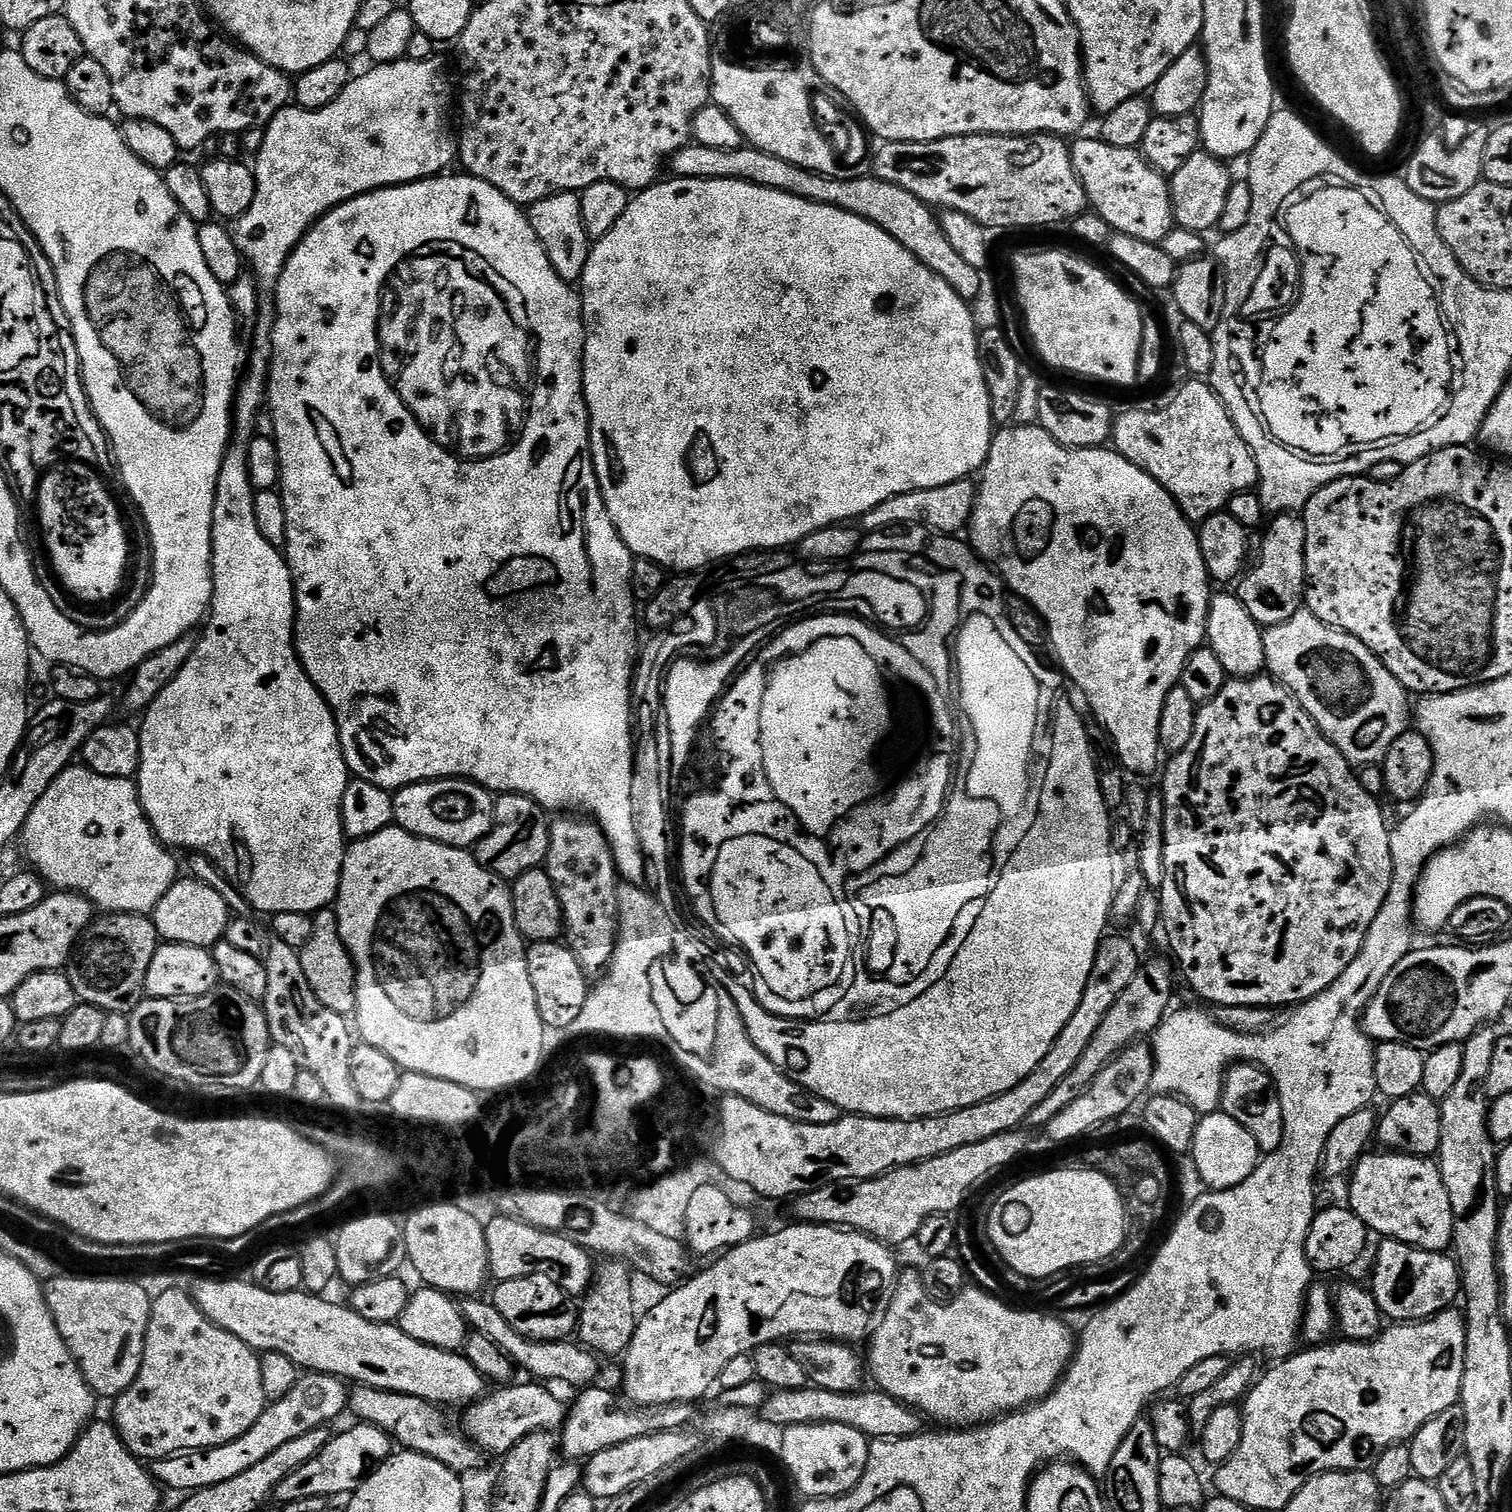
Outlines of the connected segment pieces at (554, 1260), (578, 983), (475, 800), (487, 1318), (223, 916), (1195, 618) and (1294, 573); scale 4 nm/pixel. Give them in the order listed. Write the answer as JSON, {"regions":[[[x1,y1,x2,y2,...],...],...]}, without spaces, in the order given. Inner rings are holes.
{"regions":[[[494,1218,484,1225,488,1267,497,1281,549,1276,573,1298,580,1298,591,1288,594,1279,594,1260,588,1249,570,1242,557,1232,543,1232,534,1226,506,1218],[592,1259,592,1260,591,1260]],[[547,940,541,944,533,943,527,949,530,986,534,986,534,1002,538,1002,538,1014,545,1029,566,1030,582,1014,590,991,590,980,582,970,578,958,574,958,567,943]],[[453,778,450,780,424,780,420,784,411,784,405,788,399,789,392,797,392,805,394,806,394,821,399,827,405,828,410,834,421,836,423,840,436,840,440,844,449,844,451,848,471,849,477,842,483,838,485,834,492,828,492,817,496,815,496,806,494,803,493,793,481,784,474,784,471,780,462,780]],[[464,1298,459,1301,460,1313,472,1332,482,1334,489,1342,494,1342,498,1350,502,1350,517,1369,529,1372,529,1377,540,1382,552,1382,548,1380,561,1380,564,1384,573,1384,576,1390,583,1390,597,1383,596,1375,600,1372,601,1361,597,1353,589,1352,587,1348,576,1342,568,1340,527,1340,498,1310,488,1298]],[[195,878,187,879,177,879,172,889,162,898,162,902,158,902,154,913,156,932,160,936,161,941,170,944,185,944,186,946,211,949,213,944,224,939,224,932,228,929,228,921,230,919,228,907,226,902,222,902,222,894,218,894,218,890,214,890,208,884,201,884]],[[1004,426,993,435,988,460,978,480,978,495,970,525,970,543,980,555,980,559,995,566,1003,583,1008,583,1022,599,1029,600,1036,607,1037,614,1048,623,1048,632,1052,635,1056,656,1064,667,1063,675,1068,675,1084,691,1097,722,1108,731,1108,736,1116,747,1116,756,1120,759,1121,766,1128,772,1137,772,1140,776,1154,771,1156,763,1159,762,1160,756,1162,757,1158,734,1162,705,1166,702,1166,694,1170,694,1170,690,1179,685,1186,662,1199,648,1205,647,1208,605,1212,603,1214,595,1206,562,1200,560,1202,550,1198,546,1197,529,1185,516,1174,514,1176,511,1174,498,1162,485,1157,484,1154,478,1145,476,1141,468,1122,458,1119,452,1111,447,1067,448,1042,427]],[[1276,514,1267,521,1263,532,1264,541,1260,544,1260,561,1256,565,1253,563,1247,569,1243,579,1239,581,1241,584,1238,595,1242,606,1250,610,1250,618,1254,618,1254,622,1258,622,1261,629,1267,630,1294,618,1294,614,1305,607,1306,526,1299,515]]]}

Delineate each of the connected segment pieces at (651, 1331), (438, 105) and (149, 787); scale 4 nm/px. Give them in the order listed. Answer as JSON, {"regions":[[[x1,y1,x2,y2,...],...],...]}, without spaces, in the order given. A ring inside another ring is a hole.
{"regions":[[[792,1222,789,1228,780,1228,777,1232,770,1233,769,1236,757,1234,746,1243,727,1249,723,1255,713,1259,709,1263,713,1264,705,1272,697,1271,695,1275,685,1280,683,1284,673,1287,669,1291,672,1292,669,1296,662,1297,645,1316,643,1313,639,1317,636,1329,634,1330,634,1338,630,1342,628,1351,622,1357,622,1363,624,1363,625,1392,623,1392,623,1395,633,1405,642,1408,660,1408,664,1404,691,1404,693,1402,700,1402,700,1399,712,1387,714,1389,717,1387,722,1369,733,1358,747,1356,755,1352,756,1348,763,1344,788,1342,793,1338,823,1338,825,1340,839,1340,841,1342,856,1342,852,1340,867,1341,874,1331,874,1321,877,1319,878,1313,882,1308,879,1300,882,1299,881,1301,883,1301,891,1293,898,1279,896,1256,892,1252,895,1251,889,1245,874,1239,872,1236,866,1236,863,1232,853,1232,847,1228,838,1228,831,1224,805,1224,803,1222]],[[405,58,395,60,393,64,377,64,369,67,369,72,364,72,361,76,360,73,353,75,346,86,346,90,342,90,342,94,338,94,338,98,334,98,334,102,330,102,330,106,318,110,310,110,299,106,285,106,278,114,274,114,274,118,263,129,264,141,260,144,260,153,256,156,256,164,254,163,256,173,254,202,250,202,250,210,246,210,246,214,242,214,231,229,238,250,244,255,244,259,250,265,257,281,265,289,275,289,282,270,286,266,290,254,298,246,300,239,327,212,334,211,338,205,345,204,347,200,353,200,367,192,376,192,379,188,395,188,398,184,413,184,416,180,427,180,441,175,445,170,451,169,448,167,452,163,454,165,457,163,458,140,454,135,453,117,452,120,448,117,448,80,444,77,443,70,436,63,435,59,409,60]],[[272,302,261,303,260,314,256,318,254,331,256,337,253,338,252,344,256,349,252,352,252,361,247,361,246,371,243,373,242,379,238,384,238,391,234,397,234,435,231,437,228,449,224,451,224,461,218,470,218,482,216,483,216,493,214,494,214,514,212,515,212,607,206,617,206,623,203,625,204,637,201,635,196,642,194,654,190,654,190,662,186,662,186,666,182,666,182,670,178,674,178,678,174,678,174,682,170,682,170,686,166,686,166,690,162,690,162,694,158,694,158,698,154,703,149,704,143,713,144,725,139,725,140,734,140,771,138,773,138,787,140,790,140,801,144,807,146,818,150,822,150,826,156,831,156,836,161,844,169,849,189,848,189,853,199,854,208,857,225,876,228,881,238,888,244,895,245,900,253,909,256,908,260,912,268,912,267,914,275,914,278,912,306,912,315,914,322,908,329,907,335,901,336,896,340,893,340,875,342,874,342,866,344,865,344,854,346,851,345,841,340,841,340,836,345,835,344,819,342,818,342,802,344,795,348,789,350,773,348,771,348,763,344,757,344,751,340,745,340,731,336,725,336,719,332,713,332,708,324,701,324,695,316,689,314,682,306,674,306,670,300,664,300,655,296,652,296,588,292,585,292,571,288,569,288,562,285,553,279,548,270,546,270,542,266,542,266,538,262,538,262,534,258,530,258,522,254,522,254,498,256,492,250,482,250,470,248,469,248,443,252,441,254,433,257,431,256,419,260,416,260,407,263,409,266,404,268,394,268,378,270,375,270,365,272,363,272,327,276,325,276,306]]]}

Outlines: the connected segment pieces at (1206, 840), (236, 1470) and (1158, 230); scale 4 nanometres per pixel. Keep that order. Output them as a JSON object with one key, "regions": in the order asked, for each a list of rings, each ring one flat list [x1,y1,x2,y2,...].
{"regions":[[[1261,674,1261,675,1259,675,1259,676,1250,676,1250,677,1247,677,1247,678,1228,678,1228,679,1225,679,1225,682,1224,682,1224,685,1223,685,1223,686,1222,686,1222,690,1218,690,1218,694,1217,694,1217,695,1216,695,1216,696,1215,696,1215,698,1213,698,1213,700,1211,700,1211,701,1210,701,1210,702,1209,702,1209,703,1208,703,1208,704,1205,704,1205,705,1203,705,1203,707,1201,707,1201,708,1200,708,1200,709,1199,709,1199,711,1197,711,1197,713,1196,713,1196,721,1195,721,1195,722,1194,722,1194,735,1192,735,1192,736,1191,736,1191,738,1190,738,1190,743,1189,743,1189,744,1187,744,1187,746,1186,746,1186,750,1182,750,1182,751,1181,751,1181,752,1177,752,1177,753,1175,753,1175,755,1173,755,1173,756,1172,756,1172,757,1171,757,1171,759,1169,759,1169,760,1172,760,1172,761,1170,761,1170,762,1169,762,1169,764,1168,764,1168,769,1166,769,1166,770,1165,770,1165,772,1164,772,1164,789,1162,789,1162,795,1163,795,1163,798,1164,798,1164,861,1165,861,1165,862,1166,862,1166,878,1165,878,1165,879,1164,879,1164,885,1163,885,1163,886,1162,886,1162,887,1161,887,1161,888,1159,888,1159,890,1158,890,1158,899,1159,899,1159,901,1160,901,1160,918,1161,918,1161,921,1162,921,1162,932,1163,932,1163,928,1164,928,1164,932,1165,932,1165,934,1166,934,1166,935,1168,935,1168,944,1169,944,1169,946,1170,946,1170,947,1172,947,1172,952,1173,952,1173,954,1174,954,1174,955,1176,955,1176,960,1177,960,1177,961,1176,961,1176,960,1175,960,1175,963,1176,963,1176,964,1177,964,1177,965,1178,965,1178,968,1179,968,1179,964,1178,964,1178,963,1180,963,1180,968,1181,968,1181,970,1182,970,1182,971,1184,971,1184,976,1185,976,1185,978,1186,978,1186,979,1188,979,1188,984,1189,984,1189,986,1190,986,1190,987,1192,987,1192,988,1193,988,1193,990,1194,990,1194,991,1196,991,1196,992,1197,992,1197,994,1198,994,1198,995,1200,995,1200,996,1201,996,1201,998,1202,998,1202,999,1204,999,1204,1000,1209,1000,1209,1002,1210,1002,1210,1003,1212,1003,1212,1006,1219,1006,1219,1007,1222,1007,1222,1008,1225,1008,1225,1007,1226,1007,1226,1006,1262,1006,1262,1007,1263,1007,1263,1008,1270,1008,1270,1009,1273,1009,1273,1010,1276,1010,1276,1009,1279,1009,1279,1007,1278,1007,1278,1006,1279,1006,1279,1004,1288,1004,1288,1005,1287,1005,1287,1006,1295,1006,1295,1005,1297,1005,1297,1004,1302,1004,1302,1003,1304,1003,1304,1001,1306,1001,1306,1000,1309,1000,1309,999,1310,999,1310,998,1314,998,1314,997,1315,997,1315,996,1317,996,1317,995,1318,995,1318,994,1322,994,1322,990,1326,990,1326,989,1327,989,1327,988,1329,988,1329,987,1330,987,1330,986,1331,986,1331,984,1332,984,1332,983,1334,983,1334,981,1335,981,1335,980,1337,980,1337,979,1338,979,1338,977,1340,977,1340,975,1341,975,1341,974,1342,974,1342,970,1346,970,1346,966,1350,966,1350,962,1354,962,1354,958,1355,958,1355,957,1356,957,1356,955,1357,955,1357,954,1358,954,1358,950,1362,950,1362,942,1366,942,1366,930,1370,930,1370,925,1372,925,1372,924,1373,924,1373,922,1374,922,1374,918,1378,918,1378,910,1382,910,1382,902,1386,902,1386,894,1390,894,1390,882,1391,882,1391,881,1392,881,1392,875,1393,875,1393,874,1394,874,1394,862,1393,862,1393,861,1392,861,1392,855,1391,855,1391,854,1390,854,1390,838,1391,838,1391,837,1392,837,1392,833,1391,833,1391,831,1390,831,1390,824,1387,824,1387,822,1386,822,1386,821,1384,821,1384,812,1383,812,1383,810,1382,810,1382,809,1380,809,1380,804,1379,804,1379,803,1381,803,1381,801,1380,801,1380,800,1379,800,1379,799,1377,799,1377,797,1375,797,1375,796,1371,796,1371,795,1370,795,1370,794,1368,794,1368,793,1367,793,1367,792,1366,792,1366,790,1364,790,1364,789,1363,789,1363,788,1362,788,1362,786,1361,786,1361,785,1360,785,1360,782,1359,782,1359,779,1358,779,1358,776,1357,776,1357,773,1356,773,1356,772,1355,772,1355,771,1354,771,1354,768,1353,768,1353,765,1351,765,1351,764,1349,764,1349,762,1348,762,1348,759,1347,759,1347,758,1345,758,1345,756,1343,756,1343,754,1342,754,1342,753,1341,753,1341,752,1340,752,1340,751,1338,751,1338,750,1337,750,1337,748,1336,748,1336,747,1334,747,1334,745,1332,745,1332,744,1331,744,1331,743,1330,743,1330,742,1329,742,1329,740,1328,740,1328,739,1326,739,1326,738,1325,738,1325,737,1324,737,1324,735,1323,735,1323,734,1322,734,1322,733,1320,733,1320,728,1319,728,1319,727,1318,727,1318,725,1317,725,1317,724,1316,724,1316,723,1314,723,1314,721,1312,721,1312,719,1311,719,1311,718,1310,718,1310,714,1306,714,1306,710,1302,710,1302,706,1301,706,1301,705,1300,705,1300,704,1299,704,1299,702,1297,702,1297,701,1296,701,1296,700,1295,700,1295,698,1293,698,1293,697,1292,697,1292,695,1291,695,1291,694,1290,694,1290,693,1288,693,1288,689,1287,689,1287,688,1285,688,1285,687,1284,687,1284,685,1282,685,1282,684,1279,684,1279,682,1278,682,1278,681,1277,681,1277,680,1273,680,1273,679,1272,679,1272,677,1271,677,1271,675,1268,675,1268,674]],[[308,1372,301,1375,300,1380,286,1394,286,1398,278,1398,269,1403,264,1412,242,1434,242,1438,234,1438,234,1442,226,1442,213,1448,187,1448,169,1456,151,1461,150,1471,156,1483,165,1489,173,1488,179,1494,200,1492,210,1486,218,1486,218,1482,230,1482,230,1478,238,1478,238,1474,246,1474,250,1466,258,1466,262,1458,270,1458,274,1450,286,1446,286,1442,294,1442,294,1438,302,1438,302,1434,310,1434,310,1430,331,1425,331,1420,339,1418,350,1404,350,1392,345,1381,339,1376,325,1376,322,1372]],[[1084,138,1073,139,1070,144,1072,165,1086,190,1091,211,1098,213,1111,226,1113,233,1121,232,1130,238,1138,238,1142,242,1160,244,1166,238,1166,234,1170,234,1174,227,1172,195,1168,189,1169,181,1166,179,1165,173,1157,172,1155,168,1151,168,1147,160,1135,148,1110,146,1099,138,1080,139]]]}

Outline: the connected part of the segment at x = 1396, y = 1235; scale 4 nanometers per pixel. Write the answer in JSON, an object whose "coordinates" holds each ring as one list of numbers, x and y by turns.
{"coordinates":[[1381,1151,1381,1156,1365,1154,1350,1173,1352,1185,1348,1188,1348,1200,1352,1212,1362,1218,1362,1222,1377,1237,1400,1240,1422,1250,1447,1253,1452,1248,1454,1234,1454,1214,1450,1210,1450,1194,1446,1194,1446,1186,1442,1182,1440,1165,1435,1159,1407,1154,1393,1154]]}

